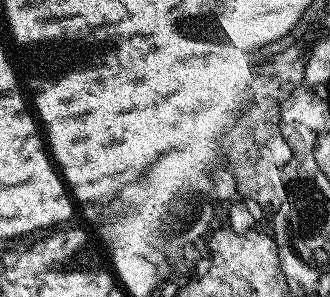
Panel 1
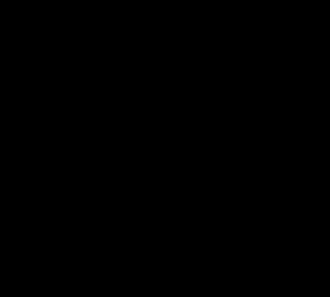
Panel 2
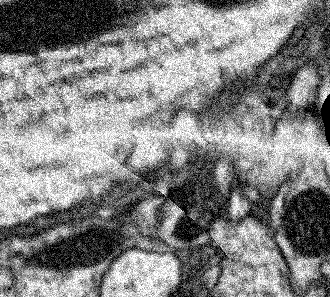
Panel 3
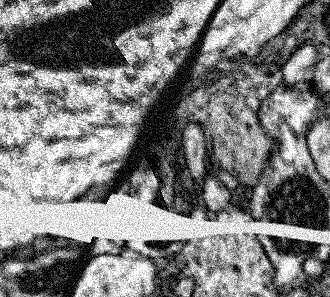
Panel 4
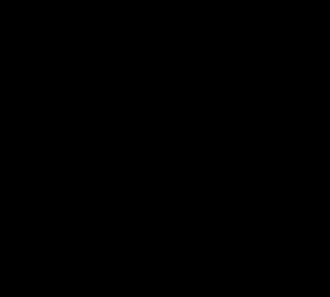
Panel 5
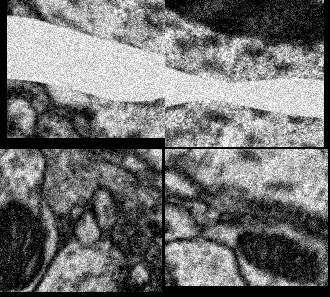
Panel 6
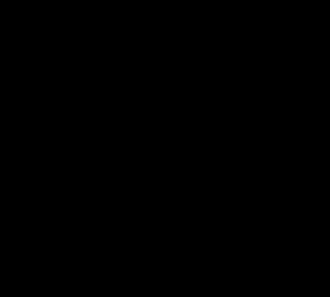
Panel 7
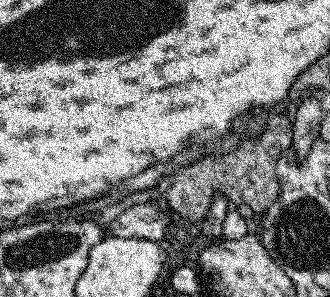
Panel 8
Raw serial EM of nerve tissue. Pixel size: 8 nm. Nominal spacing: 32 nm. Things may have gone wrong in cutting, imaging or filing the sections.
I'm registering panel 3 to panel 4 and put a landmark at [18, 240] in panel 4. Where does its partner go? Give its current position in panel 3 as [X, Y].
[21, 219]

